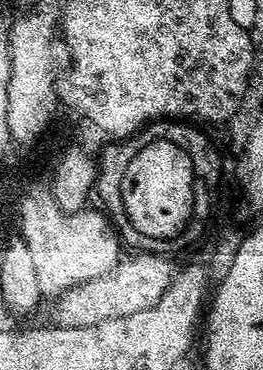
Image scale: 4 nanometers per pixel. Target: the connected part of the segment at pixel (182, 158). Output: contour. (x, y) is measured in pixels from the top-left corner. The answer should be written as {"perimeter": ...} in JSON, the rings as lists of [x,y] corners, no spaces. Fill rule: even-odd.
{"perimeter":[[[157,140],[144,146],[128,162],[122,179],[122,201],[126,217],[133,226],[150,238],[171,241],[190,223],[193,214],[192,162],[184,148],[167,140]]]}

